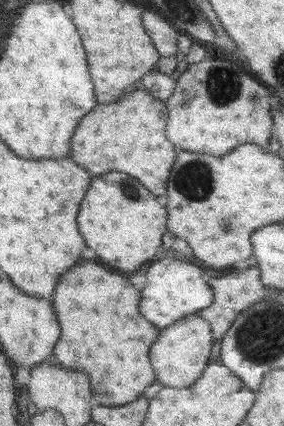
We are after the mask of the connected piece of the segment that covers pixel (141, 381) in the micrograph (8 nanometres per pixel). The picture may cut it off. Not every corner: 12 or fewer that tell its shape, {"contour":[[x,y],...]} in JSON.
{"contour":[[99,263],[59,283],[59,359],[119,406],[158,381],[143,291]]}

